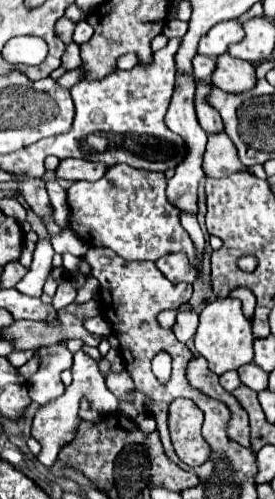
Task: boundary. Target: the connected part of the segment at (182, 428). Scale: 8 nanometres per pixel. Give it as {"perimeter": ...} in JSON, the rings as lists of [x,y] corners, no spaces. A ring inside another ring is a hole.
{"perimeter":[[[176,398],[168,406],[168,428],[178,458],[188,466],[200,466],[210,456],[210,446],[201,434],[202,410],[188,398]]]}

